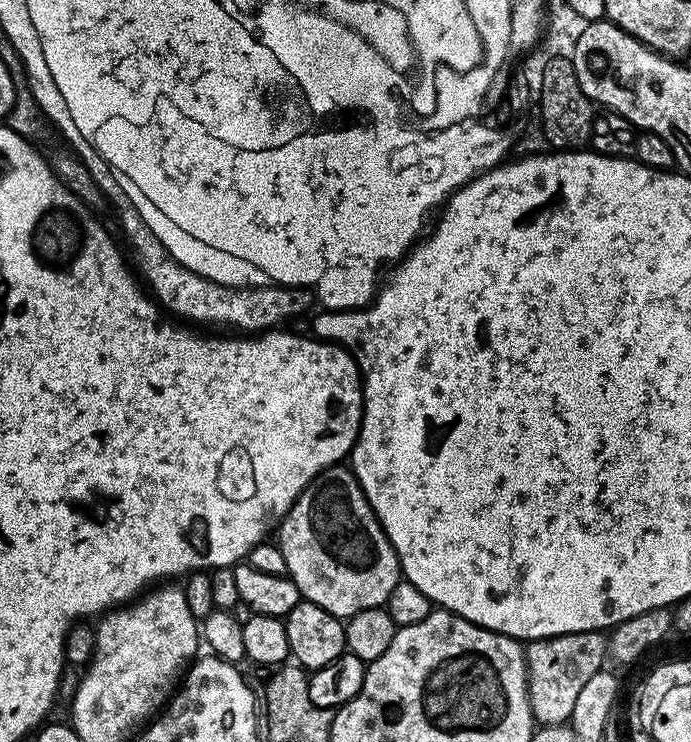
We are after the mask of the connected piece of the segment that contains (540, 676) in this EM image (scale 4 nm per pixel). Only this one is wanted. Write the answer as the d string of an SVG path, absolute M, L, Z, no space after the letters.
M571 632L565 636L547 636L527 645L528 697L532 719L537 725L567 725L572 719L574 701L582 686L605 667L608 656L608 636L599 632Z

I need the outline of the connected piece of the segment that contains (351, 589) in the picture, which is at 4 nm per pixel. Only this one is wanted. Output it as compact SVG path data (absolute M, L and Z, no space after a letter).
M343 463L323 468L308 483L306 490L302 490L291 510L280 521L279 532L278 546L282 550L282 558L286 558L287 575L298 586L301 597L340 619L347 620L362 610L383 607L390 591L402 579L400 563L390 538L386 538L358 478L351 467Z

